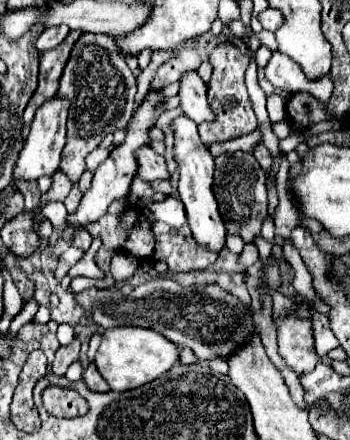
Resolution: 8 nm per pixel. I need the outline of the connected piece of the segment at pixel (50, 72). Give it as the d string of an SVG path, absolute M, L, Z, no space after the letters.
M70 30L68 36L58 47L50 49L50 51L42 51L42 55L40 55L40 81L38 81L36 93L32 95L32 101L28 103L28 107L24 111L24 125L30 125L36 109L56 95L58 81L60 81L62 69L68 61L70 49L82 33L82 31Z

